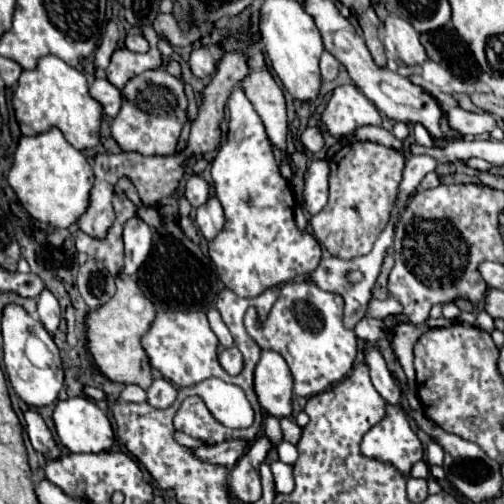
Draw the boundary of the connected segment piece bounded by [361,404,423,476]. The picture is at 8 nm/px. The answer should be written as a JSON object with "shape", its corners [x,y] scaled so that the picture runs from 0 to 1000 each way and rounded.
{"shape":[[[768,802],[764,829],[724,861],[716,897],[780,921],[800,944],[808,944],[815,925],[839,909],[835,873],[819,857],[796,802]]]}

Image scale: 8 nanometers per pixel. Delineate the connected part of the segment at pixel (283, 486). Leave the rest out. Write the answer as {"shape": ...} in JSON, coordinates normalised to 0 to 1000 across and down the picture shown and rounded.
{"shape":[[[546,913],[546,917],[538,917],[538,933],[542,933],[542,944],[546,944],[546,968],[550,968],[550,976],[577,976],[585,968],[581,964],[577,925],[562,921],[558,913]]]}

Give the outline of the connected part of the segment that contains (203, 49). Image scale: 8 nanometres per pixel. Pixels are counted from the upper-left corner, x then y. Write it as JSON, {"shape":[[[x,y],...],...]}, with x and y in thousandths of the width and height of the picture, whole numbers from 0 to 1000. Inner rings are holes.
{"shape":[[[438,87],[395,91],[391,99],[379,103],[375,131],[379,131],[379,139],[391,155],[407,155],[407,151],[427,147],[431,123],[438,119],[438,111],[442,111],[442,91]]]}

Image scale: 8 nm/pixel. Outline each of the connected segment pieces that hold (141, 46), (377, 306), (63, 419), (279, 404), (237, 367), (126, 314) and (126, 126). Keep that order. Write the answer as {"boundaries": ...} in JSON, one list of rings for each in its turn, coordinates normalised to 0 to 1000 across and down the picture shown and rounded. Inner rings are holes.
{"boundaries":[[[[256,67],[248,75],[248,95],[260,99],[260,103],[292,103],[296,87],[292,87],[292,79],[280,67]]],[[[772,587],[768,595],[744,595],[740,591],[732,599],[732,611],[728,611],[728,623],[736,631],[752,631],[752,635],[760,635],[760,631],[768,631],[776,623],[796,623],[796,619],[800,619],[800,611],[780,587]]],[[[153,786],[137,790],[129,798],[113,798],[109,817],[105,817],[109,849],[117,861],[117,877],[137,893],[137,897],[165,897],[165,901],[196,901],[212,897],[224,885],[224,849],[216,829],[208,825],[196,806],[173,790],[173,786]]],[[[526,694],[506,730],[506,778],[514,802],[546,829],[581,821],[581,742],[558,702]]],[[[466,687],[442,694],[435,702],[435,718],[446,730],[446,738],[454,738],[458,746],[466,746],[466,742],[474,742],[482,734],[482,706],[478,706],[478,698]]],[[[252,544],[232,548],[228,563],[232,583],[204,611],[192,611],[173,627],[177,694],[188,710],[188,722],[216,754],[240,762],[272,762],[292,774],[304,758],[304,726],[280,687],[280,667],[296,659],[312,615],[304,599],[280,579],[272,560],[264,560]]],[[[292,139],[264,151],[244,183],[244,214],[220,246],[220,266],[248,302],[276,302],[284,310],[335,310],[351,294],[367,246],[371,194],[363,163],[331,139]]]]}

